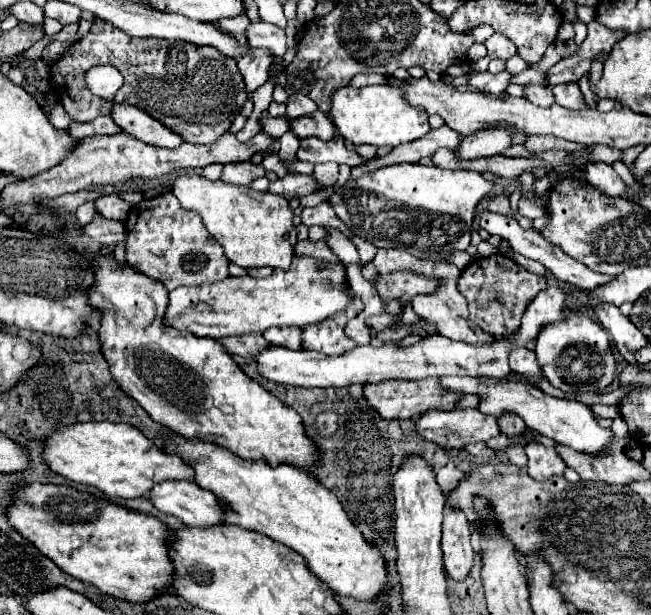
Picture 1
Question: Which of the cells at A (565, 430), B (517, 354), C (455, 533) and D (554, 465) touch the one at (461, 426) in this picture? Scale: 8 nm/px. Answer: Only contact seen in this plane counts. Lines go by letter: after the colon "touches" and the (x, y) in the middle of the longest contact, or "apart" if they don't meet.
A: touches (486, 414)
B: apart
C: apart
D: apart

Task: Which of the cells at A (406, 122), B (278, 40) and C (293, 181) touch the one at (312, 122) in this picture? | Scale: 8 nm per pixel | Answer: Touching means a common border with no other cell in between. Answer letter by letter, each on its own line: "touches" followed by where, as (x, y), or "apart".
A: touches (332, 122)
B: apart
C: apart

